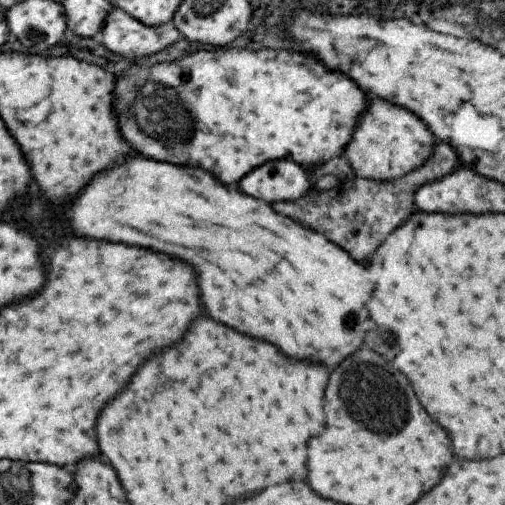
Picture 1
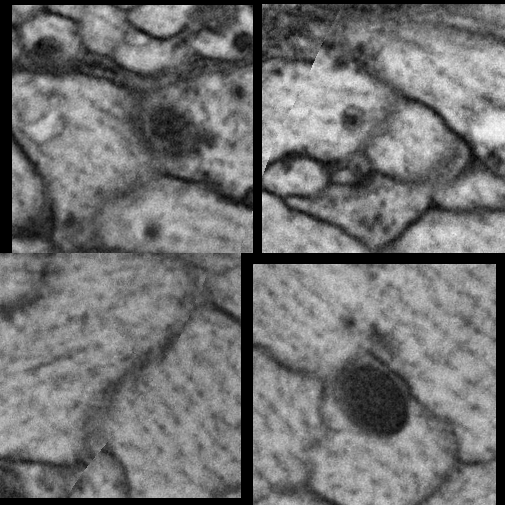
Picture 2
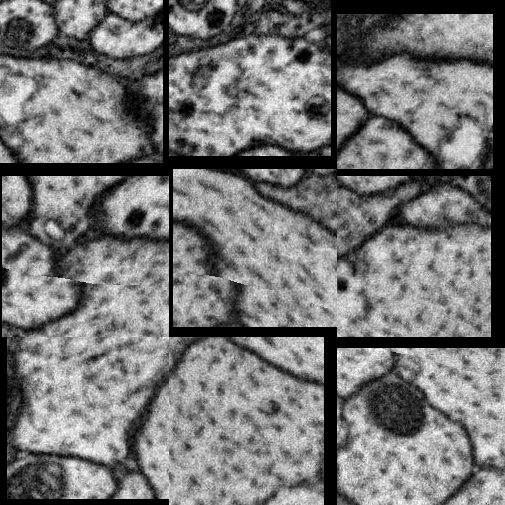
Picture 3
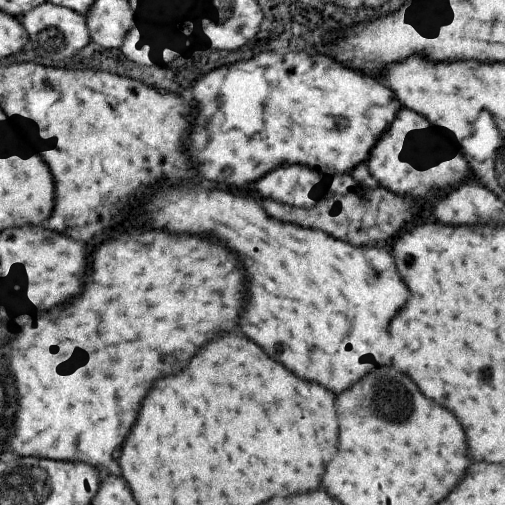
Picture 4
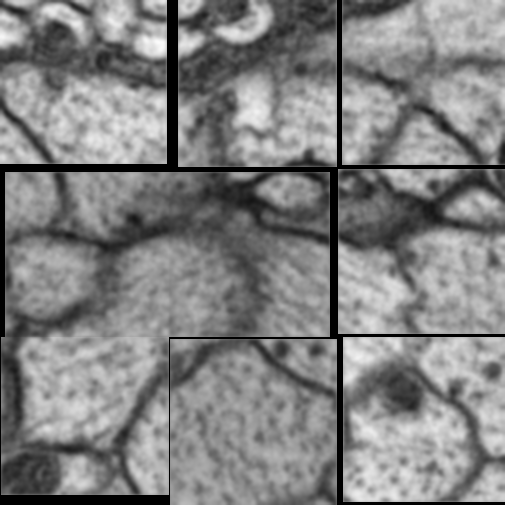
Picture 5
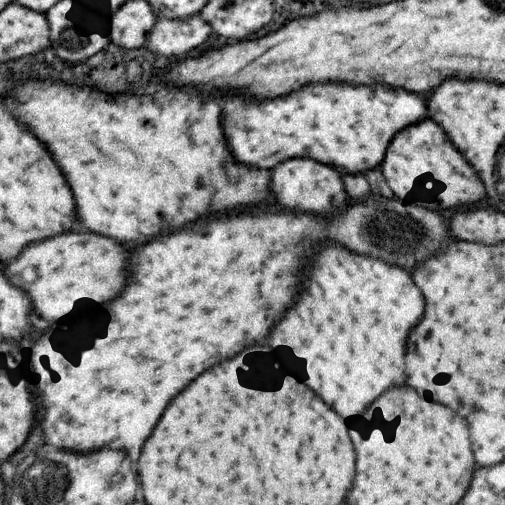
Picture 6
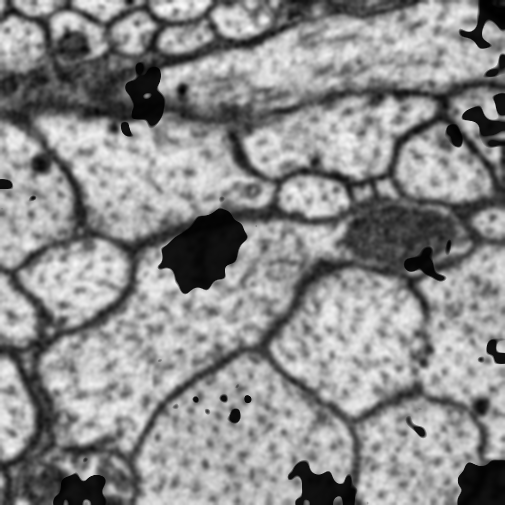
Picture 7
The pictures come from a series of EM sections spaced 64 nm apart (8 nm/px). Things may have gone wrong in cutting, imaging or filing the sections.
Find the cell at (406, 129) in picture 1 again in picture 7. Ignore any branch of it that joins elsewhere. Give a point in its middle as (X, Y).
(430, 165)

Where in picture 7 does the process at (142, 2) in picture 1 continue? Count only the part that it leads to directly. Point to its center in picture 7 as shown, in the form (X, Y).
(188, 0)

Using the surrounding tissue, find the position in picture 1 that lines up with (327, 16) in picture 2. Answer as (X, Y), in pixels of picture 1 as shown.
(323, 4)

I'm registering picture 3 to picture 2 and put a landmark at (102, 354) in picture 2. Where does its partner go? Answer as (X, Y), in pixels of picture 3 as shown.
(133, 353)

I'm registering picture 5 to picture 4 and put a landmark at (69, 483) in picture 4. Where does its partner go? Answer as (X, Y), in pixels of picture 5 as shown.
(69, 473)

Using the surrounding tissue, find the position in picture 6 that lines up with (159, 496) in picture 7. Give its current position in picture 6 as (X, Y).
(170, 488)

